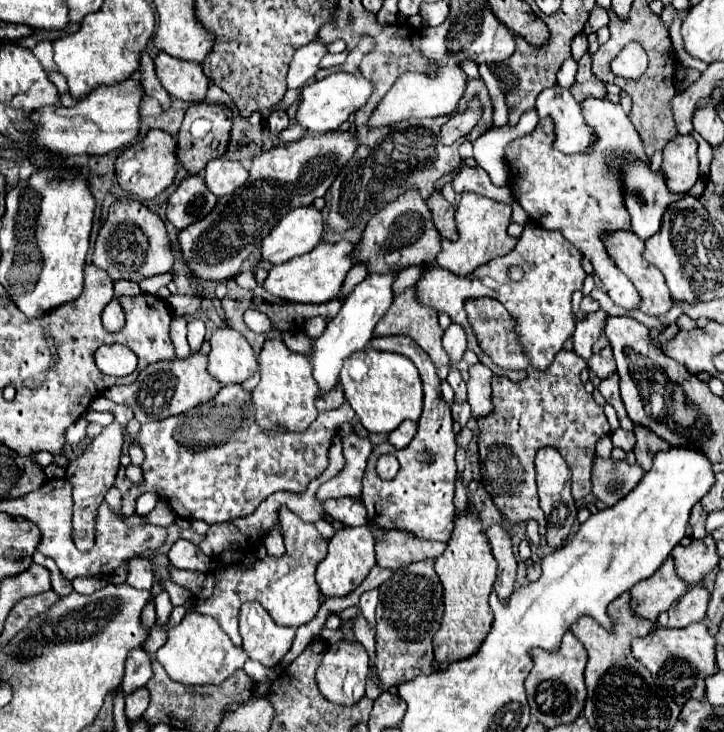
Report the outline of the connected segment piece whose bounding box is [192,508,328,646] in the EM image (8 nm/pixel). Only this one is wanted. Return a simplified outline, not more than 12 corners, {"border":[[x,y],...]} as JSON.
{"border":[[280,510],[282,556],[206,574],[194,612],[236,646],[252,598],[276,624],[308,624],[328,540]]}

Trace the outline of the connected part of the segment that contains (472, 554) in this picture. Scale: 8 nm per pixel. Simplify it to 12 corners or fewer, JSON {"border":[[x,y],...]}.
{"border":[[470,508],[434,558],[444,618],[434,656],[476,654],[492,624],[496,580],[488,538]]}

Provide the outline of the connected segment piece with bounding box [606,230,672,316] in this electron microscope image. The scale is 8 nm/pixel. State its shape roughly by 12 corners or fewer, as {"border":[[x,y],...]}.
{"border":[[632,232],[606,236],[616,266],[632,280],[640,312],[672,308],[662,272],[644,260],[644,242]]}

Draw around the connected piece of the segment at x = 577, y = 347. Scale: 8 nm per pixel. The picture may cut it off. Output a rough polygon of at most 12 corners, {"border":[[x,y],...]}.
{"border":[[588,314],[576,324],[574,352],[588,360],[608,314]]}

